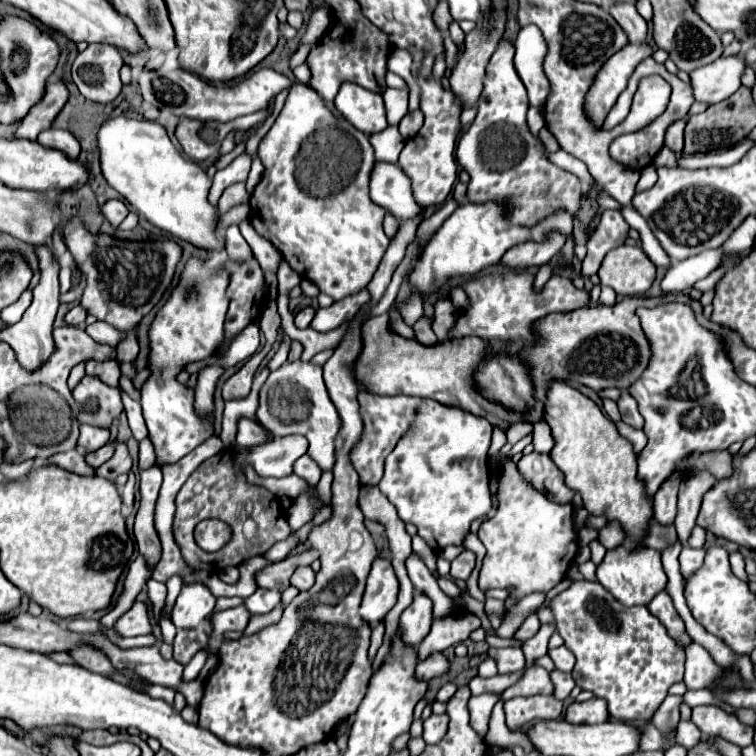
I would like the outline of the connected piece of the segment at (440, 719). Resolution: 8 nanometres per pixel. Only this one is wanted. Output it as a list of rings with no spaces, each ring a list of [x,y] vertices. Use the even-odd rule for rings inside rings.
[[[432,714],[428,720],[424,720],[424,742],[426,744],[436,744],[442,740],[442,736],[446,734],[446,728],[448,728],[448,714]]]

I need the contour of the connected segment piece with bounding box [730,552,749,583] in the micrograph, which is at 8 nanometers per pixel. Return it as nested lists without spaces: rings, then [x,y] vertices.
[[[740,552],[730,554],[730,564],[732,564],[732,572],[734,572],[738,578],[742,578],[744,582],[749,583],[748,574],[744,572],[744,558],[742,558]]]

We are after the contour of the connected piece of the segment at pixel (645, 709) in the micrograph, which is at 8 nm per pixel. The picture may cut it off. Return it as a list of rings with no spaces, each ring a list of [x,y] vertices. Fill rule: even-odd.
[[[586,580],[572,582],[570,588],[566,588],[566,590],[560,592],[558,596],[554,596],[550,602],[544,602],[542,606],[538,606],[536,612],[538,612],[540,608],[544,608],[544,606],[552,608],[552,614],[554,614],[554,618],[556,618],[556,630],[558,630],[558,634],[562,636],[562,640],[566,642],[564,646],[576,656],[576,666],[574,666],[574,670],[572,670],[572,678],[574,678],[576,686],[580,686],[582,690],[592,692],[592,694],[598,696],[598,698],[608,700],[608,710],[610,710],[610,716],[612,716],[612,718],[622,720],[622,722],[628,722],[628,724],[644,724],[644,722],[650,722],[650,718],[654,716],[654,712],[658,710],[658,706],[662,704],[662,700],[666,698],[668,688],[670,688],[672,684],[676,684],[676,682],[682,682],[682,676],[684,676],[684,658],[686,658],[686,656],[684,656],[684,650],[666,634],[666,628],[648,612],[646,606],[626,608],[626,606],[622,606],[618,600],[614,600],[614,596],[610,596],[610,592],[606,592],[606,590],[602,588],[602,584],[598,584],[598,582],[586,582]]]

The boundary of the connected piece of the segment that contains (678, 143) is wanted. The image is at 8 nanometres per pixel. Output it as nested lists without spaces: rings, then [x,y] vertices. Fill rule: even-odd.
[[[678,120],[674,122],[668,132],[666,132],[666,146],[676,152],[676,154],[682,154],[682,144],[684,144],[684,120]]]

